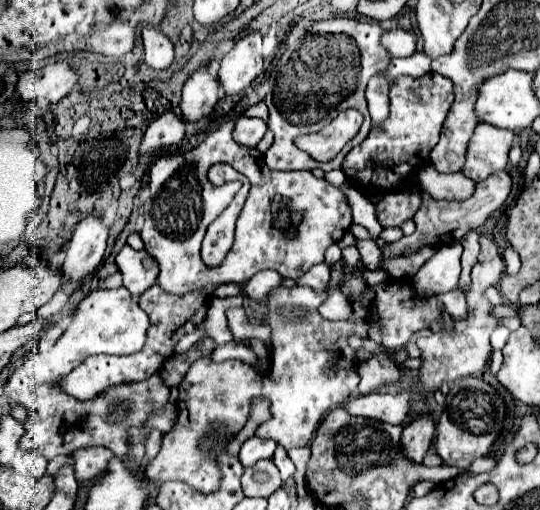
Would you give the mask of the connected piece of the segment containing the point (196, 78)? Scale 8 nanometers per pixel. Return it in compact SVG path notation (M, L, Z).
M203 65L187 79L183 87L183 99L179 103L181 119L185 123L197 123L215 111L217 101L219 101L217 77L211 77L207 73L207 65Z

